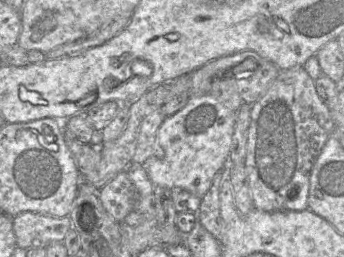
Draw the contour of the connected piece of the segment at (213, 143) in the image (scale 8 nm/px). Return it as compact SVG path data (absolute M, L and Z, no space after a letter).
M206 94L190 97L181 110L165 117L157 134L156 154L142 164L153 185L183 189L201 199L214 176L229 165L236 114Z

